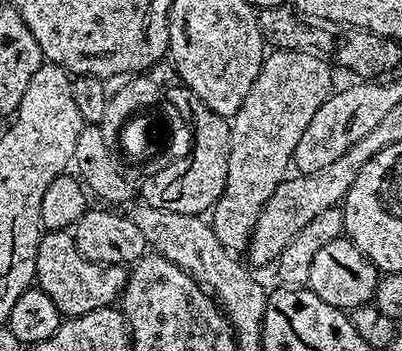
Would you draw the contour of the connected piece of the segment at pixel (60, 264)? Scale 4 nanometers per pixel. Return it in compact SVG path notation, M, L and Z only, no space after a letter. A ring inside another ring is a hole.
M47 230L39 237L34 283L45 290L49 298L53 298L53 306L57 306L64 317L80 316L93 310L112 307L122 297L128 275L128 269L124 265L89 262L89 258L85 258L85 254L77 250L74 235L70 231Z

